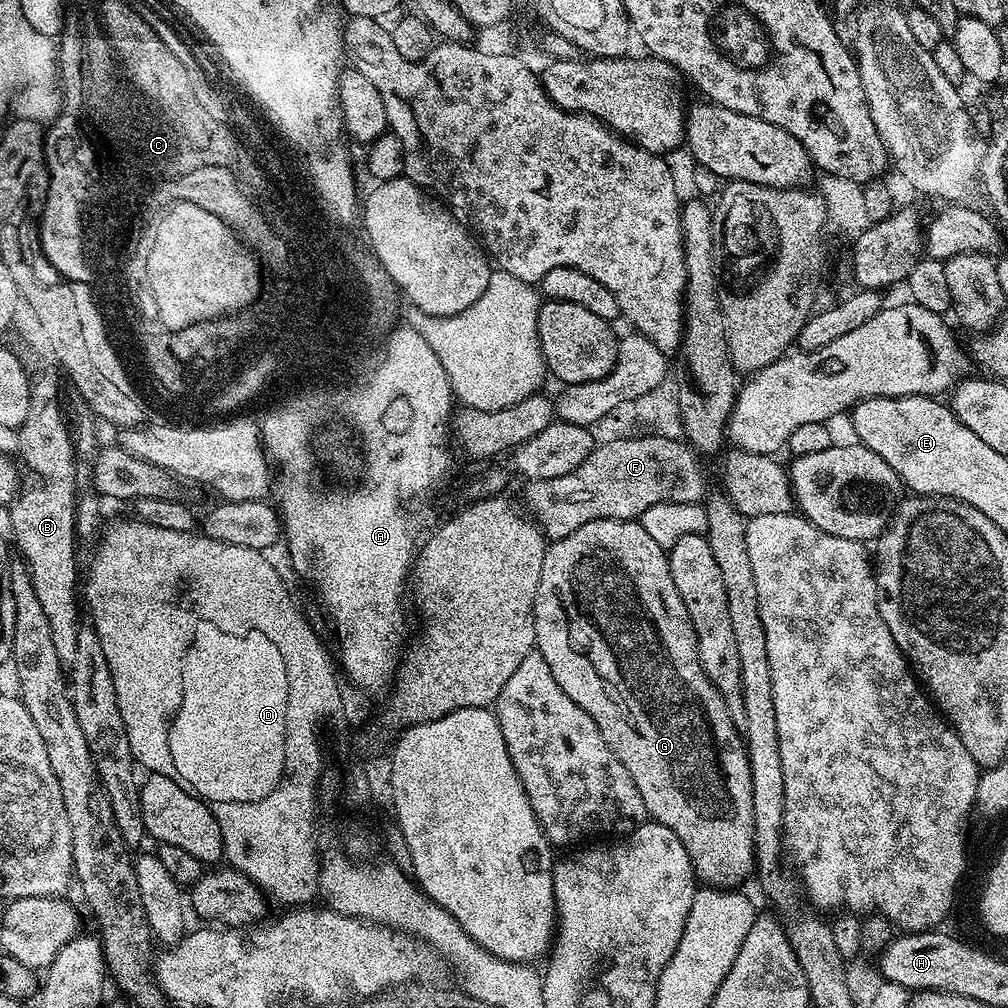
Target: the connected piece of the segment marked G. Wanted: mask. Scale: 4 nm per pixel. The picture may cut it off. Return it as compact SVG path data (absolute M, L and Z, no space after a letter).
M639 519L635 520L595 520L594 522L586 522L586 526L578 526L578 530L574 530L574 534L566 534L566 538L551 541L545 547L544 557L542 558L542 578L538 578L538 594L534 602L534 626L536 627L536 647L535 651L542 654L542 658L546 658L546 666L550 666L550 674L554 674L554 682L558 682L558 686L562 686L562 690L570 697L574 698L574 702L578 702L578 706L582 706L582 710L586 710L586 714L590 714L590 718L594 718L594 722L598 726L598 730L602 734L602 738L606 738L606 742L610 746L610 750L614 750L614 754L618 758L618 762L622 762L622 766L626 766L626 770L630 770L630 778L634 778L634 786L638 786L638 794L642 794L642 802L646 802L646 810L649 817L655 823L666 826L670 830L674 830L674 834L678 834L678 842L682 842L682 846L686 848L686 854L692 863L692 870L696 873L696 879L701 885L712 889L732 890L747 878L753 875L756 867L756 847L754 846L754 802L752 801L752 787L750 786L750 766L748 765L748 750L744 747L741 733L738 731L738 724L734 721L733 713L728 711L726 702L722 698L722 694L710 682L710 678L702 670L700 659L698 658L698 646L696 645L696 635L694 634L694 626L690 622L690 614L686 614L686 606L682 606L682 594L678 594L678 586L674 586L674 578L670 574L670 562L666 549L658 546L658 542L654 542L654 538L650 538L650 534L646 534L646 530L641 526Z

